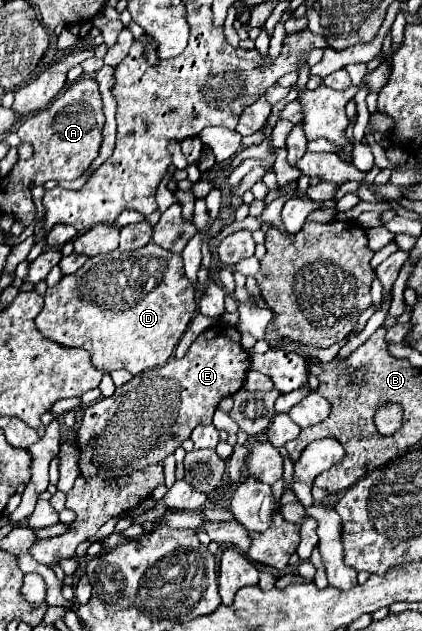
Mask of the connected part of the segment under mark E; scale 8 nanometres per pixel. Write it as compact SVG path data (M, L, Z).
M215 323L207 331L203 331L193 345L189 347L183 359L169 359L163 367L149 369L129 383L115 389L111 397L99 399L97 403L85 409L77 445L79 445L79 467L85 477L101 475L105 481L125 477L135 469L145 469L147 465L163 461L167 455L175 453L177 447L191 435L197 425L209 425L213 421L213 413L223 397L235 395L245 381L245 375L251 367L249 353L241 347L241 333L233 325Z

